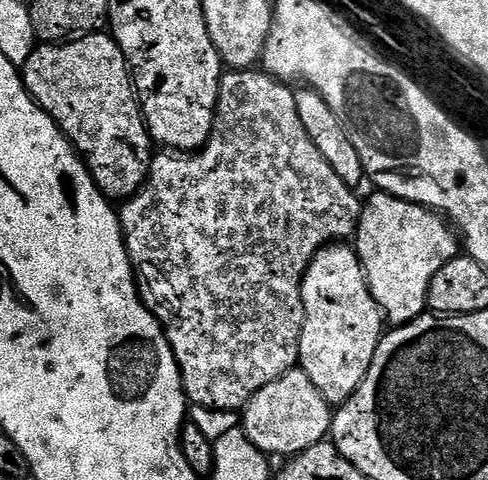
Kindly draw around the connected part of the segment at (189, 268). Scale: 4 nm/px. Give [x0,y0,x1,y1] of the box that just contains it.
[118,70,361,412]

